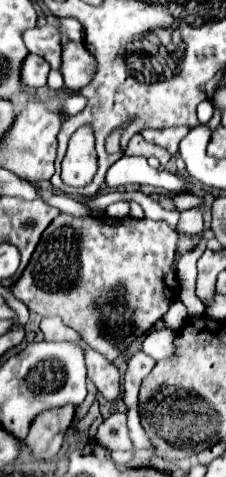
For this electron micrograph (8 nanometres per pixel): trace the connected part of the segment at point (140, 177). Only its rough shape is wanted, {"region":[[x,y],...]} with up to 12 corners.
{"region":[[122,156],[106,174],[108,188],[150,184],[182,192],[180,176],[144,156]]}

